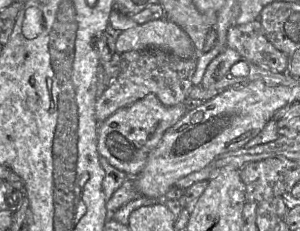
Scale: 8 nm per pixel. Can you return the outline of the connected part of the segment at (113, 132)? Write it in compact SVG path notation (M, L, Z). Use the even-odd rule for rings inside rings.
M148 94L133 104L121 108L98 127L98 152L115 168L129 177L136 177L145 167L150 152L158 145L163 134L186 113L185 103L163 105L155 94Z

